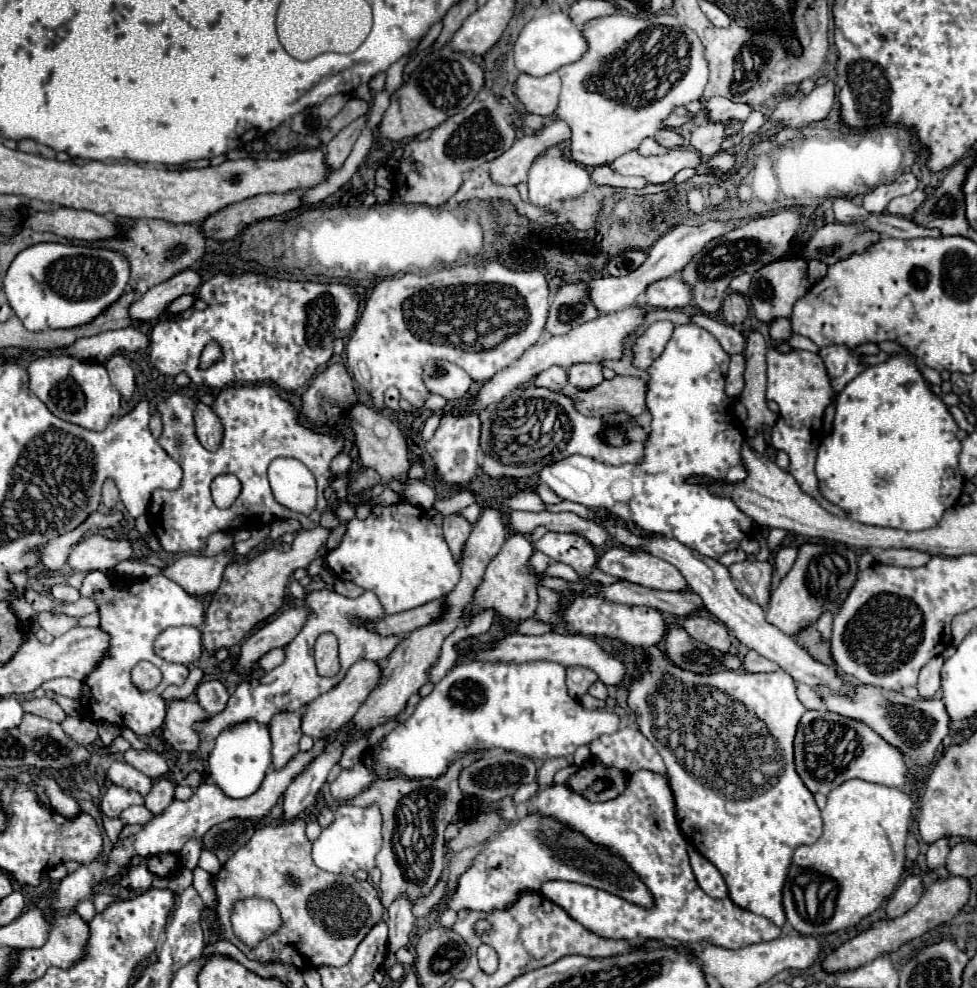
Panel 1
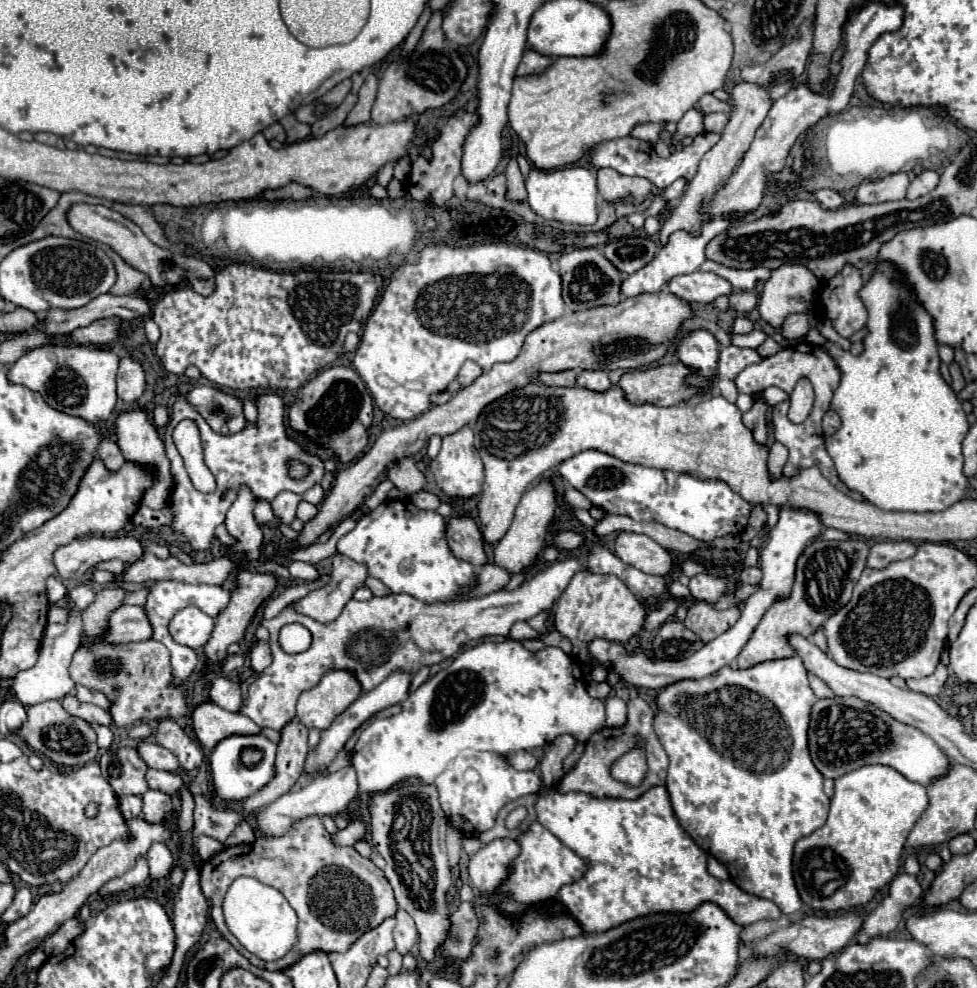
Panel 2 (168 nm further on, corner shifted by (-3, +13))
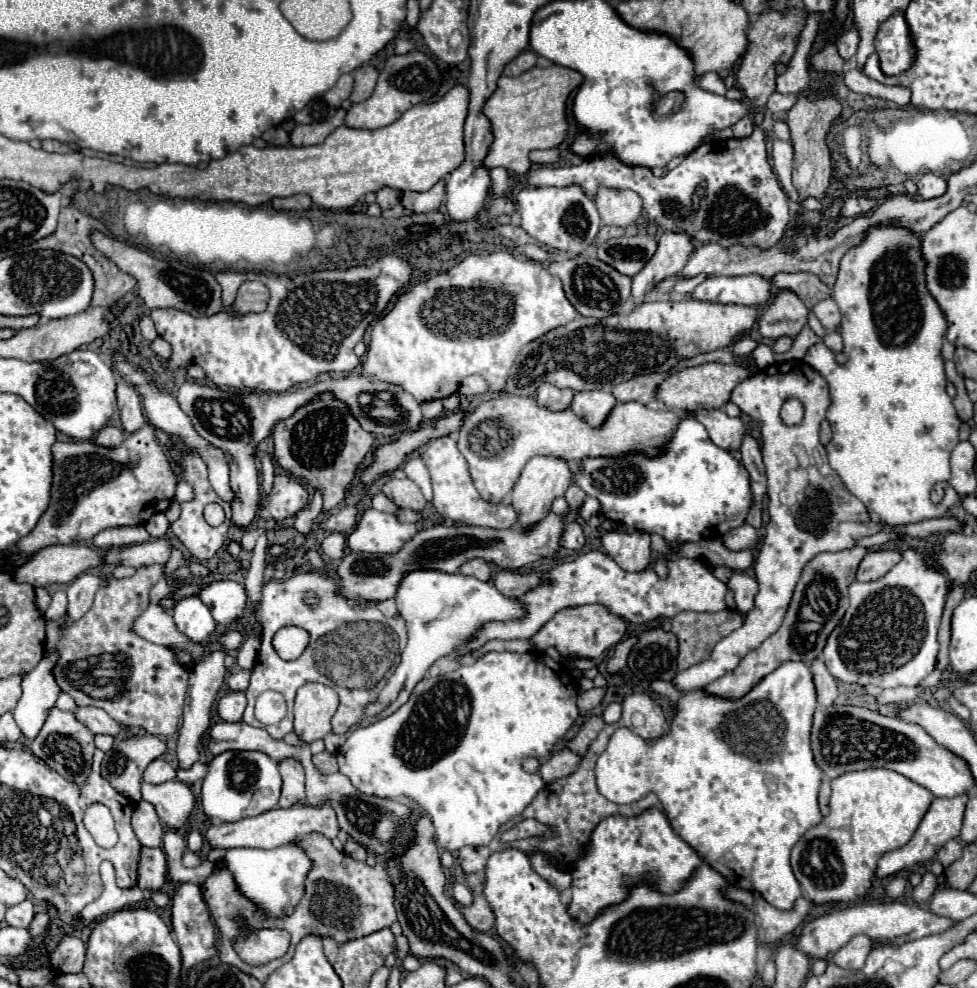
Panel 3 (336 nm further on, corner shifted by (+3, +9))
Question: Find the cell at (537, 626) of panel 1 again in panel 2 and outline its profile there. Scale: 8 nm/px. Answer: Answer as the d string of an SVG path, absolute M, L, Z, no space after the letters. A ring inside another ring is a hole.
M519 621L516 622L512 626L512 630L508 632L508 638L512 638L512 640L523 641L523 640L530 640L530 639L537 639L538 634L536 632L532 632L532 630L528 630L528 634L526 634L526 622Z

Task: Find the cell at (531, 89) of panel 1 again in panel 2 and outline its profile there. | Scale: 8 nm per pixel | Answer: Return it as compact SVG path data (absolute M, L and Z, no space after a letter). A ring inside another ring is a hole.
M528 48L528 50L524 52L524 56L522 56L522 62L520 62L516 74L518 74L518 76L540 74L540 72L544 72L550 64L552 64L552 58L550 58L550 56L544 56L544 54Z

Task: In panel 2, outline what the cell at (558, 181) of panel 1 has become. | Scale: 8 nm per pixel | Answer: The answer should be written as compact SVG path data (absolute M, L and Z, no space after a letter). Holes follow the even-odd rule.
M534 168L526 180L526 190L528 190L530 208L544 220L590 226L598 218L598 204L596 204L598 190L596 190L596 174L592 170L570 168L570 170L538 172Z

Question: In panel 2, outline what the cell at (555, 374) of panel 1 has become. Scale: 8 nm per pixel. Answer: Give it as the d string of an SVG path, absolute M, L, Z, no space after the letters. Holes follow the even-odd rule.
M556 372L556 374L542 374L538 378L544 386L556 386L556 388L572 388L576 382L576 372Z

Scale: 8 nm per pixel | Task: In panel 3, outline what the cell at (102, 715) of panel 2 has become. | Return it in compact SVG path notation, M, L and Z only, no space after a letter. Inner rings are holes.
M76 708L74 716L86 728L90 728L94 734L110 734L110 736L116 736L116 734L120 734L120 732L126 730L118 722L114 722L102 708Z

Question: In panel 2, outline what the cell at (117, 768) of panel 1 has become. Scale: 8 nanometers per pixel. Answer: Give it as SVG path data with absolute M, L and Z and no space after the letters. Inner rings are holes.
M148 770L146 774L146 780L148 780L148 786L152 790L160 790L164 794L180 794L180 790L186 786L182 776L176 774L176 772L162 772L162 770Z

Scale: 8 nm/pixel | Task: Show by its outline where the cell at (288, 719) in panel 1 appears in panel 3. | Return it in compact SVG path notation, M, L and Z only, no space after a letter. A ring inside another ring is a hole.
M280 760L278 770L282 774L282 794L280 808L288 808L294 802L306 802L304 794L304 766L298 760Z

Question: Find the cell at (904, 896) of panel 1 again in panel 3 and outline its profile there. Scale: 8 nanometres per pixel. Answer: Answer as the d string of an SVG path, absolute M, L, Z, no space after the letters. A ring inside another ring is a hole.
M860 934L860 936L854 936L842 950L838 950L834 954L834 962L846 970L858 970L864 966L866 958L868 958L868 952L872 950L874 942L872 938Z

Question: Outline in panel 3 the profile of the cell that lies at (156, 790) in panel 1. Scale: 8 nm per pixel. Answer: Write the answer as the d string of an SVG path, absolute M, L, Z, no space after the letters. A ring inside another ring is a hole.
M144 800L136 804L134 816L132 816L132 828L140 840L142 846L150 848L160 848L162 846L162 836L164 836L164 824L156 816L156 808Z

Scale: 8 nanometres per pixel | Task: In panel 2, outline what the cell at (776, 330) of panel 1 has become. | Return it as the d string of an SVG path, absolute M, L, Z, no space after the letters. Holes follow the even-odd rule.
M794 314L794 316L788 316L782 324L782 336L792 340L792 338L802 338L806 332L808 332L808 318L806 314Z

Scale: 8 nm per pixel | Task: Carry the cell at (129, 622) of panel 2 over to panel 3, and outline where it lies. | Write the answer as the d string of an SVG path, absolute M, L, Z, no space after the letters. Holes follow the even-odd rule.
M150 604L134 622L132 622L132 630L152 642L152 644L162 644L162 646L176 646L176 648L186 648L192 658L202 656L202 644L194 644L192 640L188 640L186 636L182 636L170 614L166 614L158 604Z

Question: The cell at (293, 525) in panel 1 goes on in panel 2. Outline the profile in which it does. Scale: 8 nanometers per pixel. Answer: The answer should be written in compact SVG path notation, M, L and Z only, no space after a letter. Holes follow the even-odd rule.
M304 500L298 504L298 514L296 514L296 516L298 516L300 520L310 522L310 520L312 520L316 514L318 514L318 508L316 508L316 506L312 506L312 504L304 502Z

